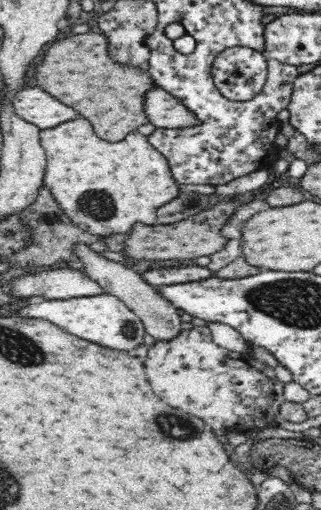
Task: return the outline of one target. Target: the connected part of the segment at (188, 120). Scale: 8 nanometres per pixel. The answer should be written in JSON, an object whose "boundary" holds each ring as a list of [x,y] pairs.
{"boundary":[[[153,84],[144,92],[145,116],[149,124],[161,128],[179,128],[196,125],[192,112],[165,89]]]}

